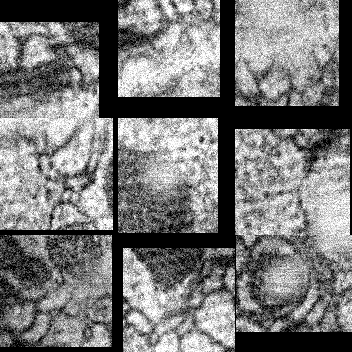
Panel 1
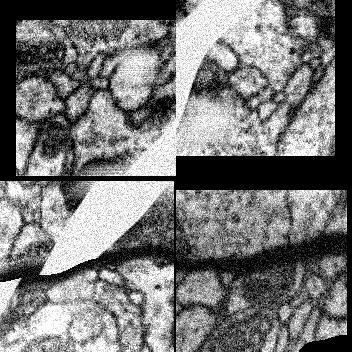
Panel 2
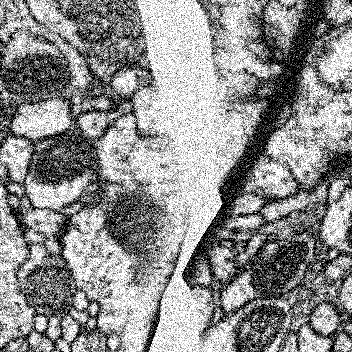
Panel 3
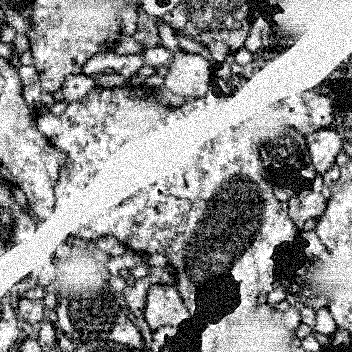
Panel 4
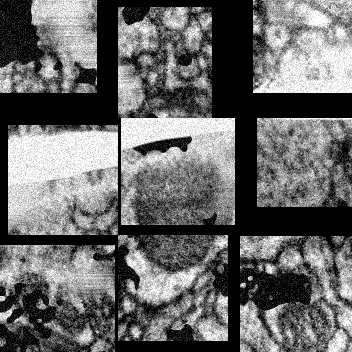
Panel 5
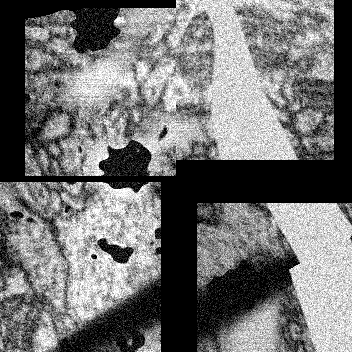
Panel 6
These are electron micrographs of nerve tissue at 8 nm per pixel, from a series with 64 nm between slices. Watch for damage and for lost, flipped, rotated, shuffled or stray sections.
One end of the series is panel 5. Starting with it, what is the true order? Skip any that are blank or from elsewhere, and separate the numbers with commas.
5, 1, 6, 2, 4, 3

